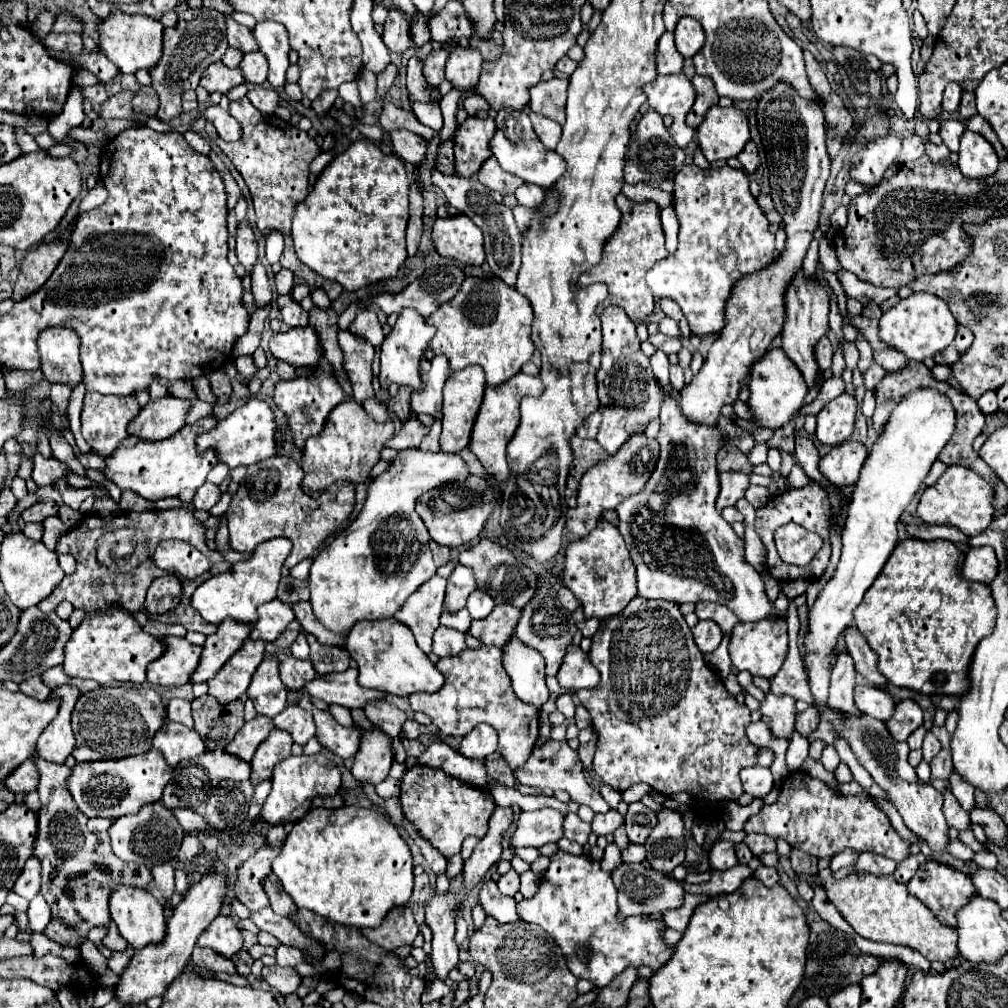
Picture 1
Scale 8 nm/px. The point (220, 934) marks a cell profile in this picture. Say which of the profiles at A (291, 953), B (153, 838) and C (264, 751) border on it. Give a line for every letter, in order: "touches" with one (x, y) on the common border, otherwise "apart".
A: apart
B: apart
C: apart

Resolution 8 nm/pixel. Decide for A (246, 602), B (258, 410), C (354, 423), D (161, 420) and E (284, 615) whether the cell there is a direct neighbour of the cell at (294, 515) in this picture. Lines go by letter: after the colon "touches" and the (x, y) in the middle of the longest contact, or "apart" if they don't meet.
A: touches (277, 537)
B: touches (262, 460)
C: touches (323, 490)
D: apart
E: apart

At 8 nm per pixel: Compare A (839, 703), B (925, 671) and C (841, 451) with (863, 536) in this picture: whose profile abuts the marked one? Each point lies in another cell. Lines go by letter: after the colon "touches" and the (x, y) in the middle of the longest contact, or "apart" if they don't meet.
A: touches (829, 684)
B: touches (872, 583)
C: touches (862, 467)

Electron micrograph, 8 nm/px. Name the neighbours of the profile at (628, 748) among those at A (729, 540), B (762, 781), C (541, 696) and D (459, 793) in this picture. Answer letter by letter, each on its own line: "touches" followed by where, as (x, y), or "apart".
A: touches (658, 599)
B: touches (740, 777)
C: apart
D: apart

